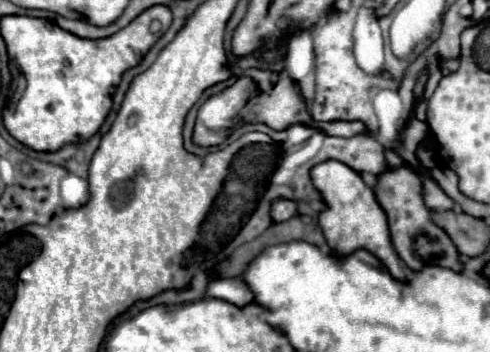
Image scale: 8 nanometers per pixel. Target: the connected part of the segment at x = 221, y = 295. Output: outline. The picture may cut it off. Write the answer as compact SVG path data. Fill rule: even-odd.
M238 277L234 279L216 279L206 287L206 297L222 299L228 303L234 303L238 307L244 307L250 303L250 291L238 283Z

